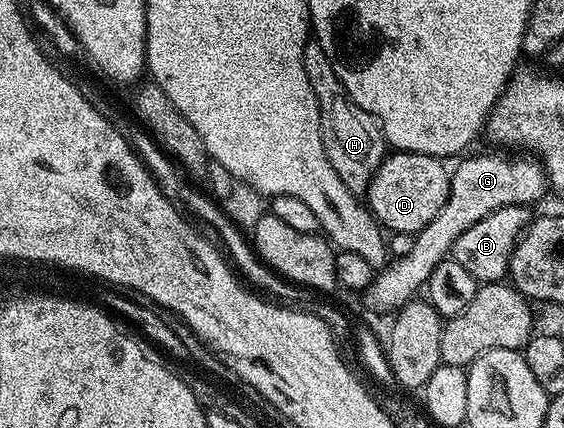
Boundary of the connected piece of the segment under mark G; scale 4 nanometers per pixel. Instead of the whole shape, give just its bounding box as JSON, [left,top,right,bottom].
[367,153,547,312]

